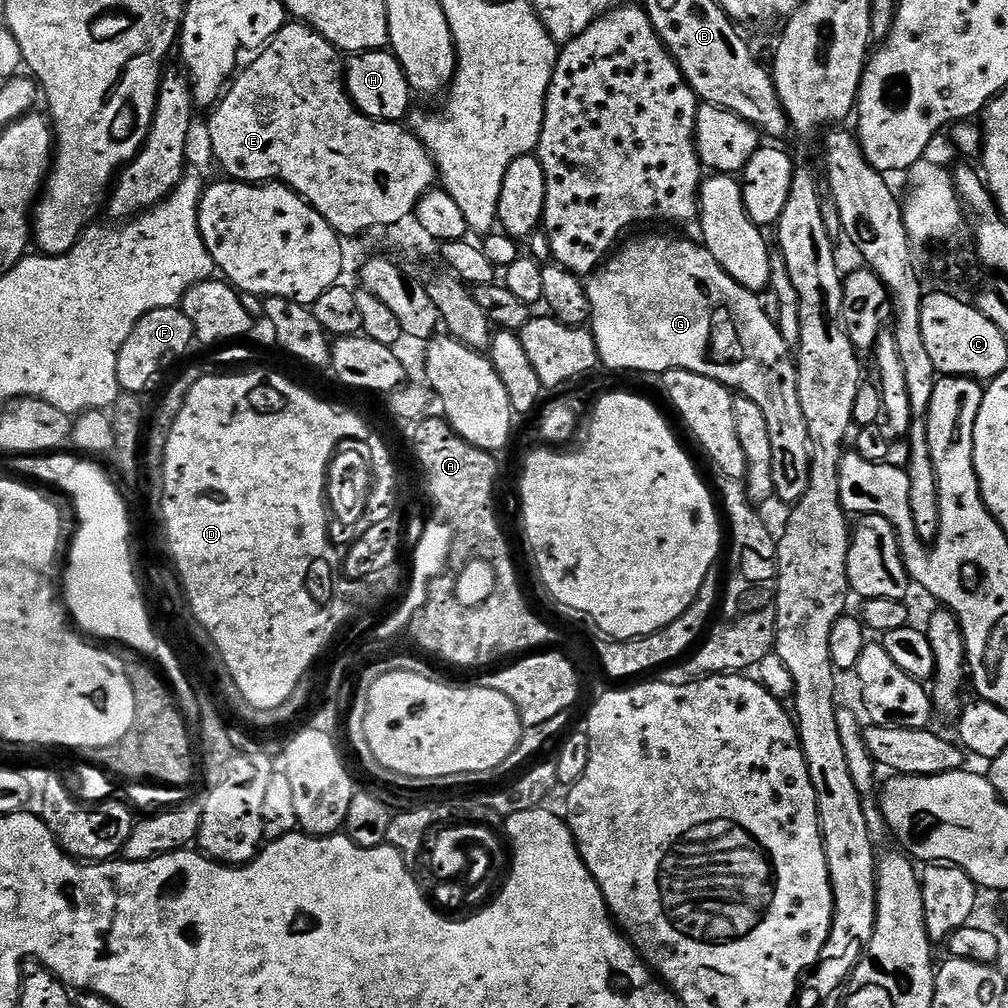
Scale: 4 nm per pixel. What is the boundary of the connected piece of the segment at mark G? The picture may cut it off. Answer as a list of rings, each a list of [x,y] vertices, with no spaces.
[[[640,236],[637,240],[632,240],[628,245],[626,244],[615,254],[609,255],[604,263],[586,280],[588,297],[592,307],[590,331],[596,339],[600,364],[603,367],[613,368],[616,372],[657,372],[657,374],[663,374],[675,368],[686,370],[711,380],[717,380],[718,383],[733,393],[750,398],[750,402],[756,403],[761,408],[763,416],[766,417],[766,427],[770,430],[770,446],[774,449],[775,499],[781,500],[785,506],[796,504],[802,498],[802,494],[806,494],[806,486],[810,486],[810,458],[812,457],[810,430],[806,430],[806,414],[802,414],[802,402],[798,402],[796,360],[793,353],[792,356],[788,353],[791,352],[790,345],[784,341],[782,334],[776,329],[775,319],[767,316],[767,310],[764,309],[761,297],[757,293],[743,288],[734,278],[730,278],[730,274],[726,274],[726,270],[722,270],[722,266],[718,266],[718,262],[711,256],[703,243],[696,241],[695,244],[694,241],[683,240],[680,236]]]

